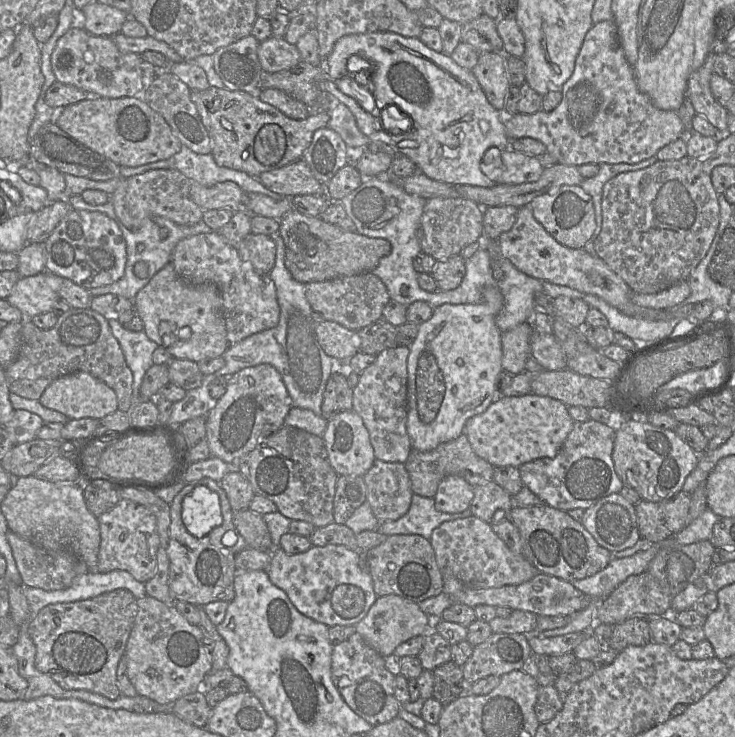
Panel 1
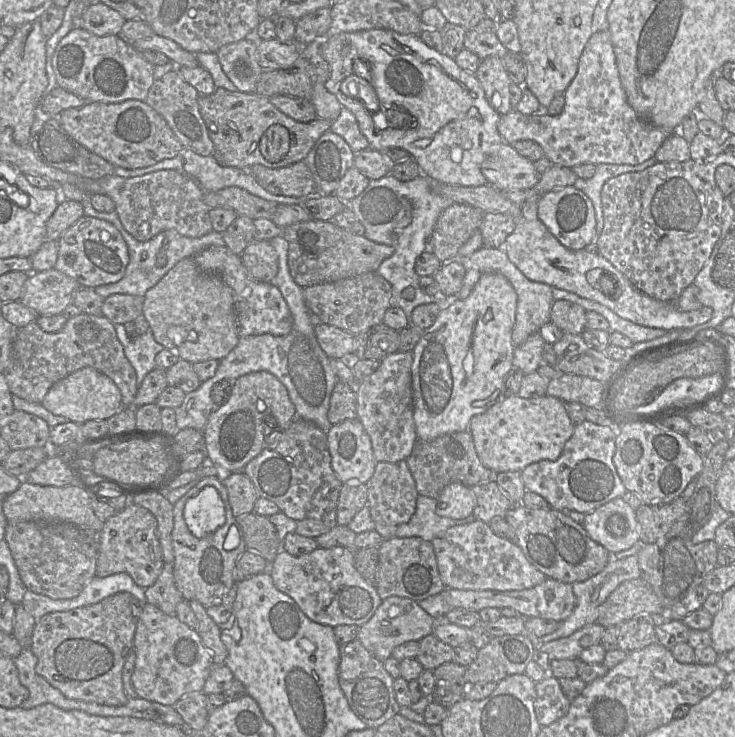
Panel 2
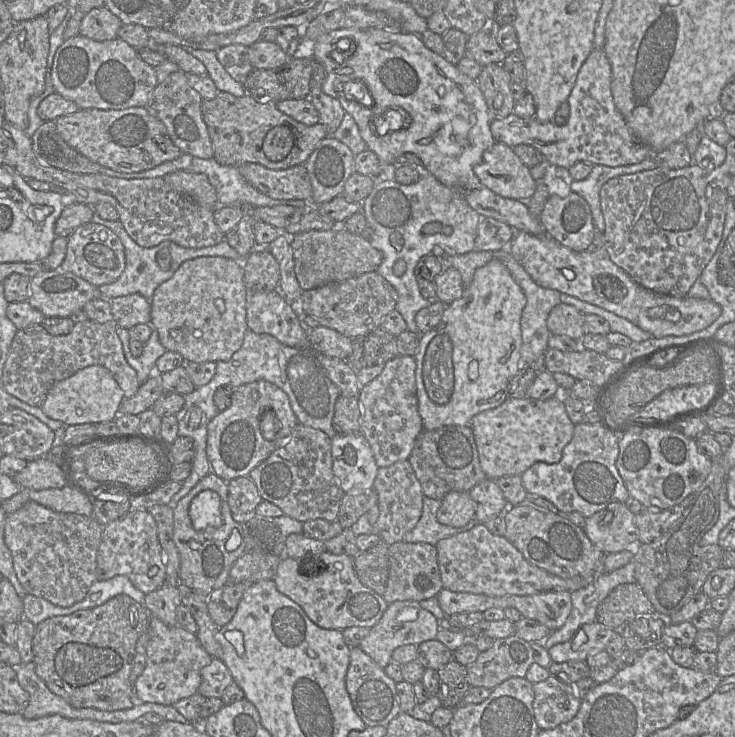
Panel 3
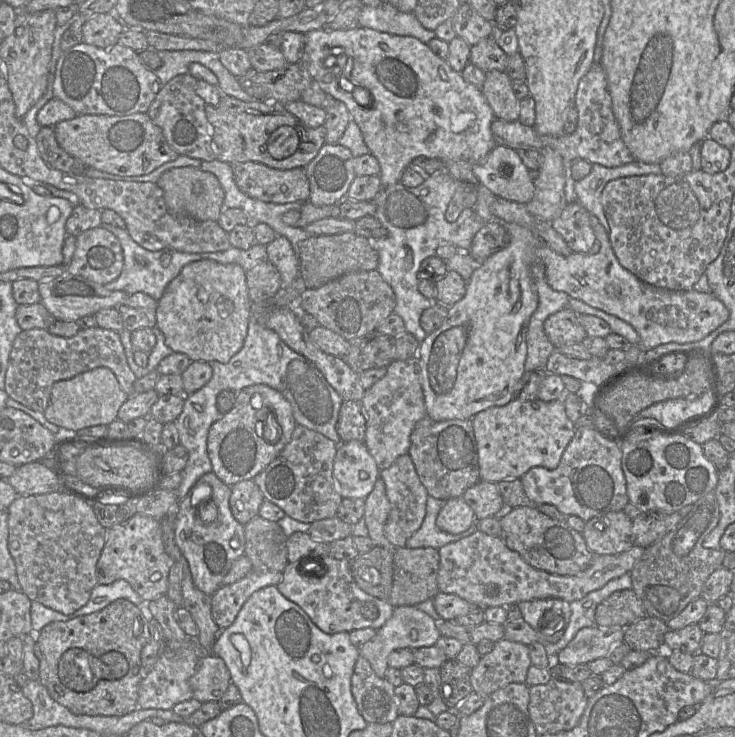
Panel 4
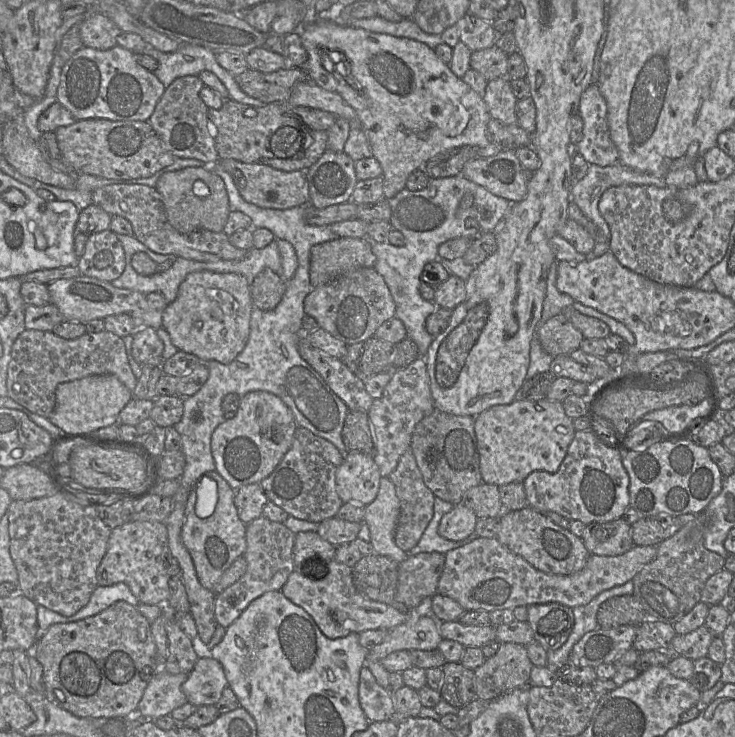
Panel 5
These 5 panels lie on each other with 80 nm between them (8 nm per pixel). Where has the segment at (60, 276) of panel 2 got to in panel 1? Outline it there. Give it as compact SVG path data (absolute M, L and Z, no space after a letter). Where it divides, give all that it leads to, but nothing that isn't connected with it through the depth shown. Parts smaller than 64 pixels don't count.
M47 273L20 278L6 299L22 312L25 319L56 310L61 298L47 283Z

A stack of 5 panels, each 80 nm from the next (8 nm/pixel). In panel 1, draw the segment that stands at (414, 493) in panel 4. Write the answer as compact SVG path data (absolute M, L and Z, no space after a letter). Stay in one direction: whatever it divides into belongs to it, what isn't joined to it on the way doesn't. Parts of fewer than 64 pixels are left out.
M375 459L373 466L363 476L367 487L367 500L380 523L395 521L404 516L411 505L413 491L404 463Z

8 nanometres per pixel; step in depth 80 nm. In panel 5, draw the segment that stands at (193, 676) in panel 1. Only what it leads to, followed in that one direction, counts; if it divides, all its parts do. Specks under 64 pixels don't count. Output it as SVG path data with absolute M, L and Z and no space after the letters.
M160 669L150 679L138 704L138 712L146 719L154 720L187 703L182 685L189 674L171 674Z

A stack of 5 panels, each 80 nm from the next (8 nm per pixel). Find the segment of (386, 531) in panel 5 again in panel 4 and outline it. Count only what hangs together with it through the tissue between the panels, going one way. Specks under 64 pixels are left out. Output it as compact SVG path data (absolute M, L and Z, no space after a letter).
M378 478L373 490L365 499L364 520L369 531L369 537L375 546L393 550L396 549L384 533L384 526L390 512L390 503L386 495L385 483Z

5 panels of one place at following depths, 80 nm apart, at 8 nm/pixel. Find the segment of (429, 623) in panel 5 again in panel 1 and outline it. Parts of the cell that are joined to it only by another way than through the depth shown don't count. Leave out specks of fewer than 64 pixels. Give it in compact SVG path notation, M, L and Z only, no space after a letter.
M397 595L378 597L367 615L355 627L364 641L383 657L393 654L401 643L416 636L425 637L425 634L430 631L428 615L418 604Z

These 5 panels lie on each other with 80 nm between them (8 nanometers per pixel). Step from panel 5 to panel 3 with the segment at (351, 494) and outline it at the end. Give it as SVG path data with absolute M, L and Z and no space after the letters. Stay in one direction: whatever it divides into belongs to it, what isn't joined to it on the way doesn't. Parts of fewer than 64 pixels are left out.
M362 433L335 435L331 439L332 471L344 493L368 493L378 473L372 449Z

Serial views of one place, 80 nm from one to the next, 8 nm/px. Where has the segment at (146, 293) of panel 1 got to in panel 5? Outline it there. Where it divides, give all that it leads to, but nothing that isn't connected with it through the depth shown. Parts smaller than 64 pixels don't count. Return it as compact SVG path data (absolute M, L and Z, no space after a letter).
M196 271L181 283L176 299L162 314L162 327L180 351L197 356L202 362L231 363L248 341L253 301L247 279L237 273Z

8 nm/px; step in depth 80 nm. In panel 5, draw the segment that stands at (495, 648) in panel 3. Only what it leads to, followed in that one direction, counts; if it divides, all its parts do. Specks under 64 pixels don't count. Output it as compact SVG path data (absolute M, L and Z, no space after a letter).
M500 643L497 652L474 670L476 698L491 701L513 689L529 687L533 666L526 646Z

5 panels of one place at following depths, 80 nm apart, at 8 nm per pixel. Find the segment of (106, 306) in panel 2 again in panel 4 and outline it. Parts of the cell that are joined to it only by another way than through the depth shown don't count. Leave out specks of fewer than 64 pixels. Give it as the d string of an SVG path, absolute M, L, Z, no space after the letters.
M145 293L129 295L117 308L123 320L124 330L133 332L140 328L155 327L157 306L158 301Z

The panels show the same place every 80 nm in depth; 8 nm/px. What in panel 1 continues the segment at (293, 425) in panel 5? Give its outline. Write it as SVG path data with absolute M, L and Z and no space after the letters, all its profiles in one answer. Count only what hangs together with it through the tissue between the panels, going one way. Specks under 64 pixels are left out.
M270 364L241 369L228 380L225 394L206 416L206 437L210 454L235 467L238 460L252 451L260 438L284 425L292 399L280 373Z

